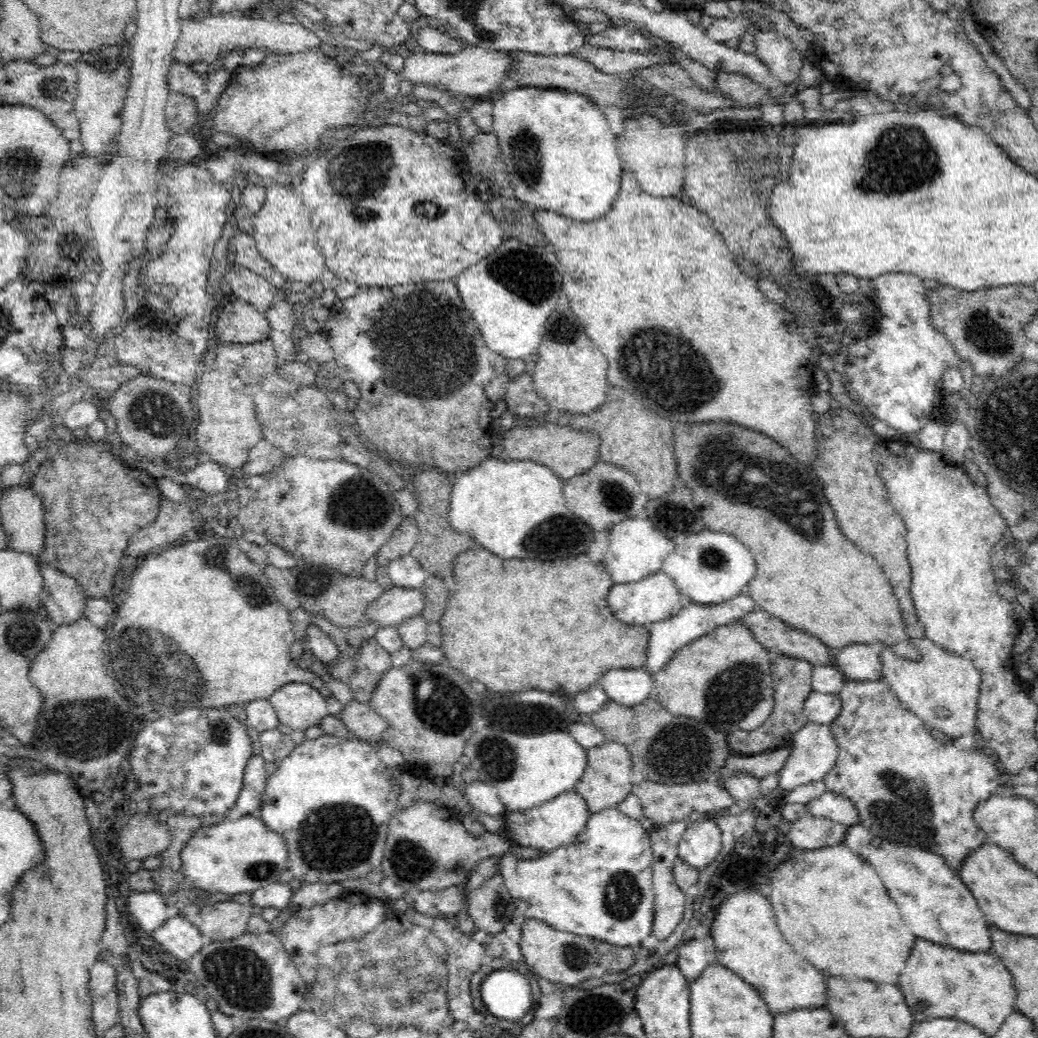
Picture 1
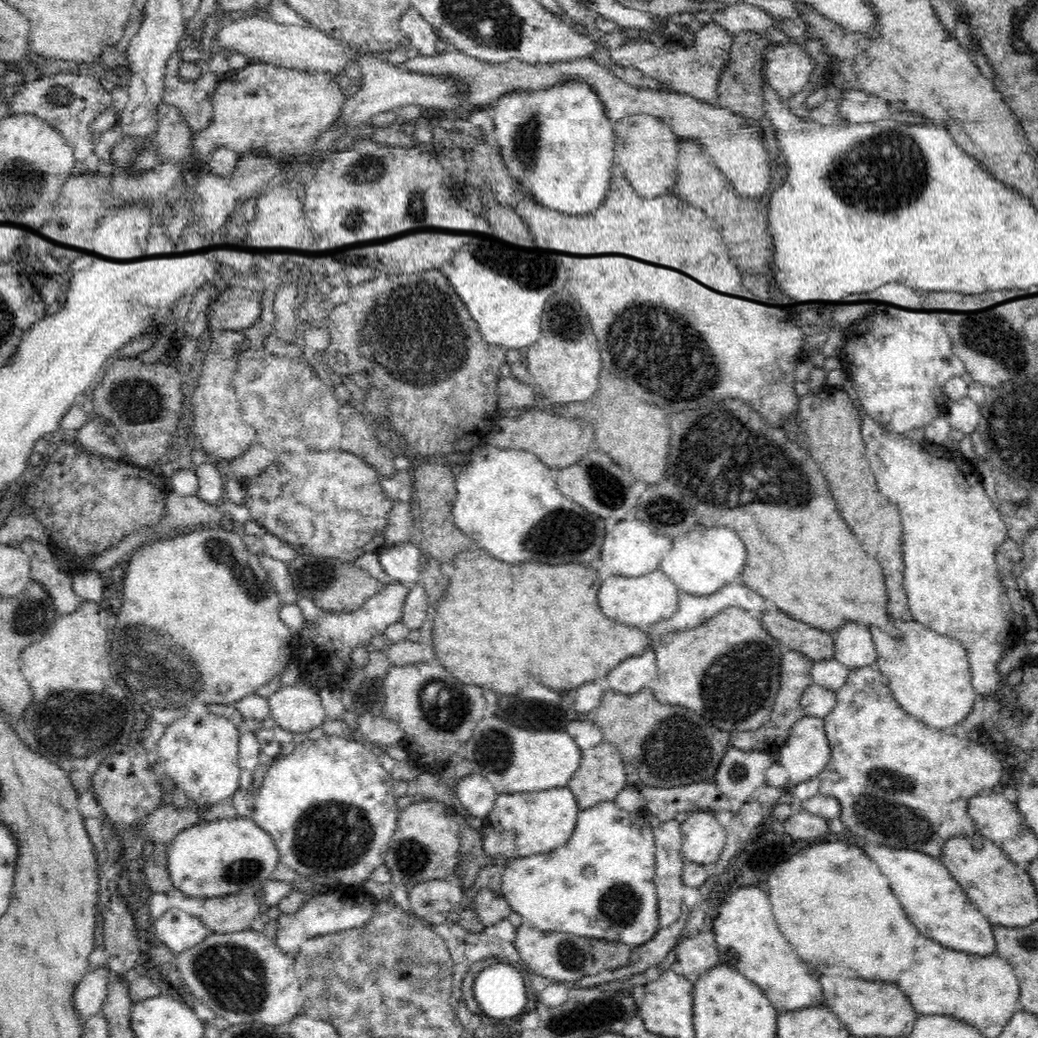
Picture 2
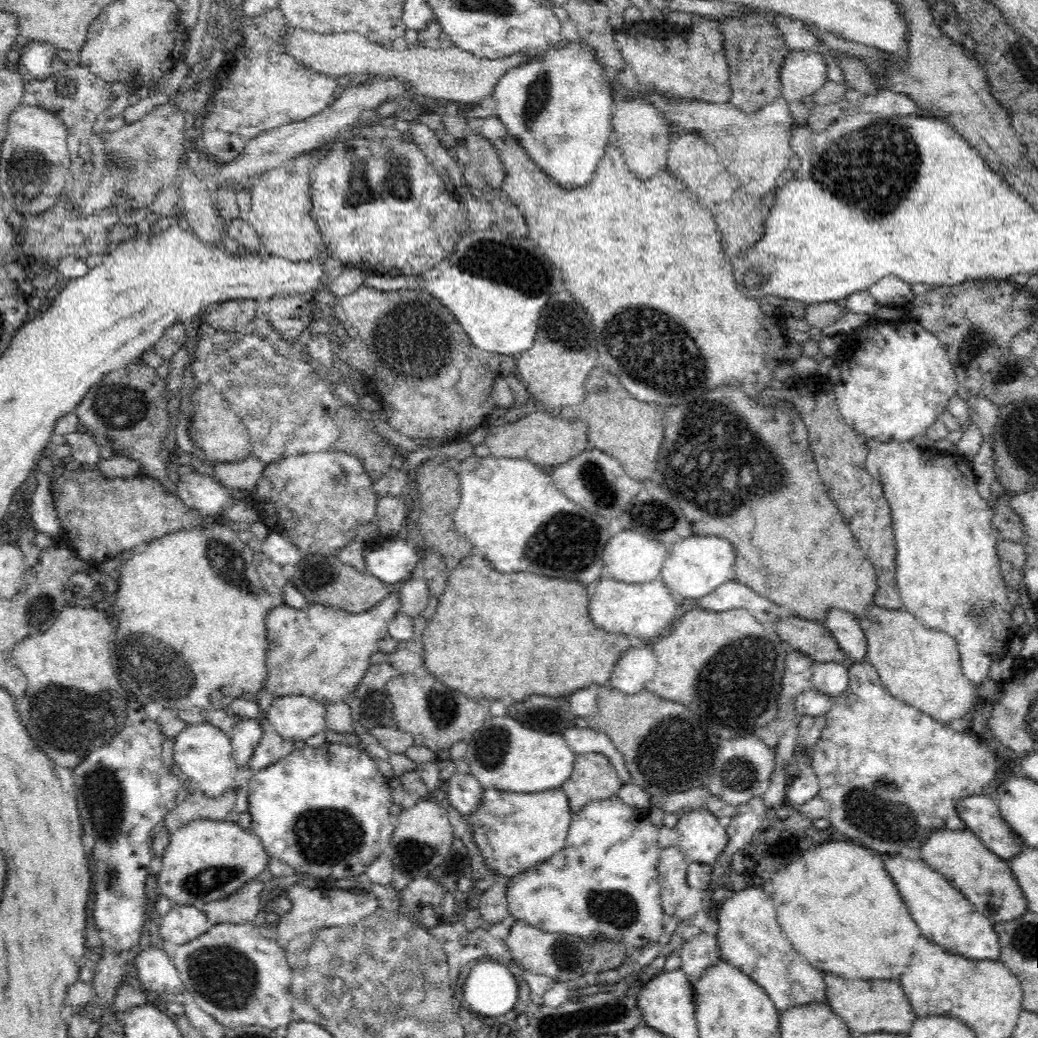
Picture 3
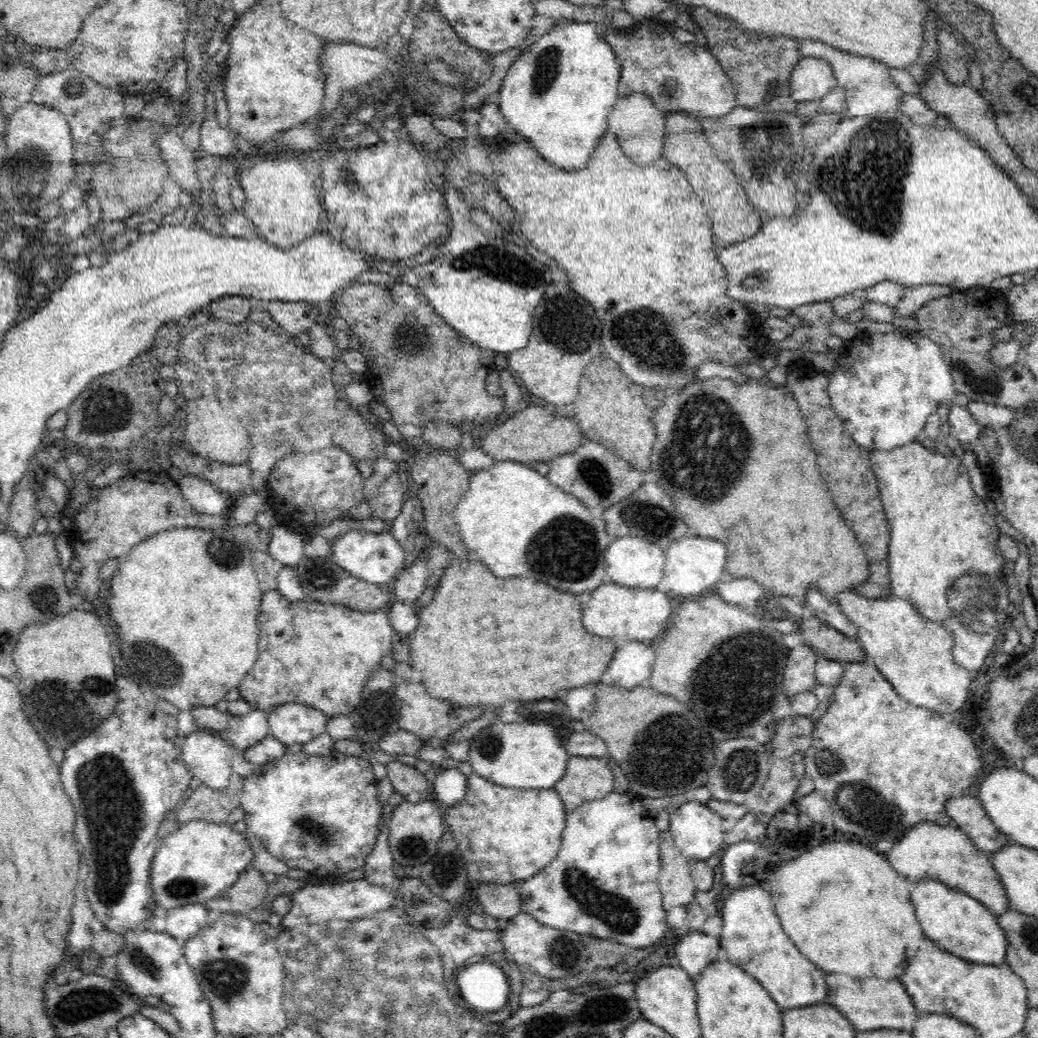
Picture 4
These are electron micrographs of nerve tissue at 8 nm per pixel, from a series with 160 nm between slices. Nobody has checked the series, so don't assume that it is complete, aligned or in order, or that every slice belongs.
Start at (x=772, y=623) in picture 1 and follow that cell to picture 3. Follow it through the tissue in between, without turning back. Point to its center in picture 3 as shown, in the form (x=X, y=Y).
(x=812, y=638)

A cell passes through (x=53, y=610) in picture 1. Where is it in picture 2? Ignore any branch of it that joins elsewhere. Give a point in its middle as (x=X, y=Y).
(x=60, y=587)

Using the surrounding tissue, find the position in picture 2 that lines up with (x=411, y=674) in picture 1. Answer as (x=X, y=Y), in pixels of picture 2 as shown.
(x=411, y=672)

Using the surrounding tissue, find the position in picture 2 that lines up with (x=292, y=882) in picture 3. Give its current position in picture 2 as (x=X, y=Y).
(x=292, y=881)

